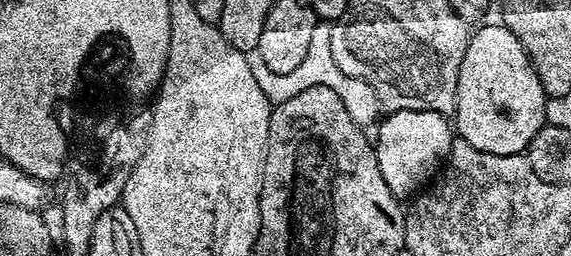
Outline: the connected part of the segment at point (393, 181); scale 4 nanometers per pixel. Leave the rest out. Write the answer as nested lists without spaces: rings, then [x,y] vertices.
[[[392,111],[376,129],[375,148],[379,171],[387,187],[391,187],[398,199],[412,198],[422,186],[434,180],[455,140],[455,129],[450,118],[435,111]]]

